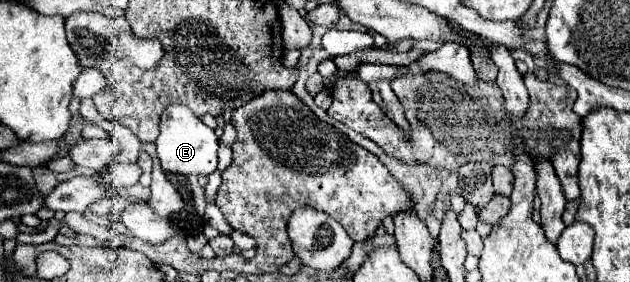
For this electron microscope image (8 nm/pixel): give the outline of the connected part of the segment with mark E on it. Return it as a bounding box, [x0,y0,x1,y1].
[155,105,219,175]

